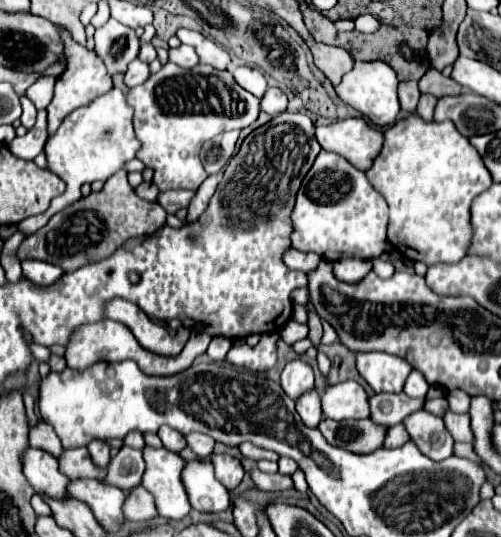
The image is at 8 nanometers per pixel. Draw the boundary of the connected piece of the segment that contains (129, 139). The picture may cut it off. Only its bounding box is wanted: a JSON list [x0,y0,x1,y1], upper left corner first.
[17,87,139,235]

